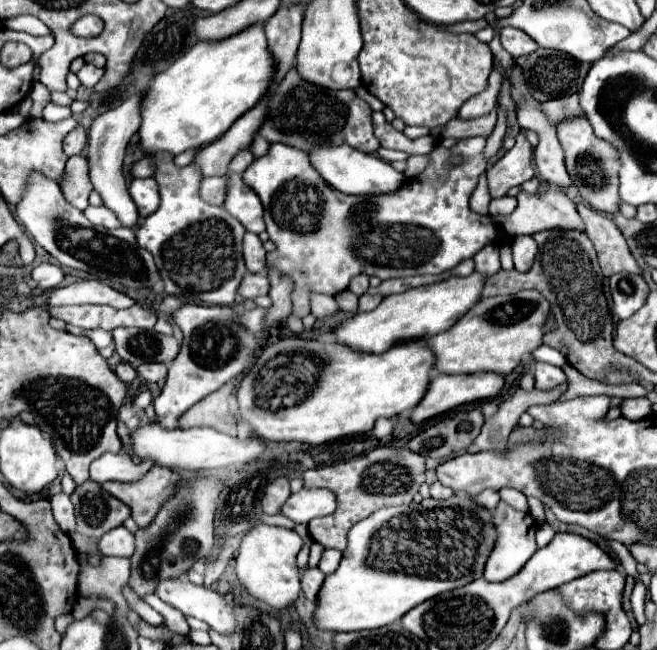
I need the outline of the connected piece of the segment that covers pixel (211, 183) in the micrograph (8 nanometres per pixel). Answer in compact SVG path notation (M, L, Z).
M227 175L223 177L205 177L201 183L201 197L211 205L223 205L227 195Z

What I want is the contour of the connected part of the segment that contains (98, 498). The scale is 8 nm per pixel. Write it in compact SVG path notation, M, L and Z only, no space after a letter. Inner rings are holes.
M93 481L79 485L71 495L71 501L77 515L77 533L93 541L99 541L103 533L123 525L123 521L131 517L131 511L125 503L113 495L107 495L107 491Z

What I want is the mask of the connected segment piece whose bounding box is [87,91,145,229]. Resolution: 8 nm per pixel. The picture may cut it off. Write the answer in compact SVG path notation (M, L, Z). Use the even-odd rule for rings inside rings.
M145 91L137 93L137 95L131 95L127 101L123 101L119 107L99 115L93 125L91 125L91 131L89 131L89 155L87 159L91 161L91 183L93 187L99 191L105 207L109 207L117 219L121 221L123 227L137 227L139 225L139 213L137 213L137 207L127 191L127 183L125 183L125 177L123 177L123 157L125 157L125 149L127 149L127 143L131 139L131 135L139 129L141 125L141 105L143 105L143 99L145 99Z

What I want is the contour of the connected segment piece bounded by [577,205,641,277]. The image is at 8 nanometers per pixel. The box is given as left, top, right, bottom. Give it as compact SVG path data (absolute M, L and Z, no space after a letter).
M577 205L577 211L587 227L587 237L593 241L597 255L599 255L599 265L605 277L613 273L641 273L629 247L619 231L619 227L613 223L611 217L599 215L587 205Z

